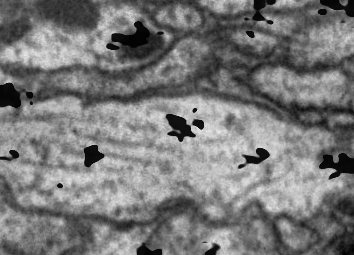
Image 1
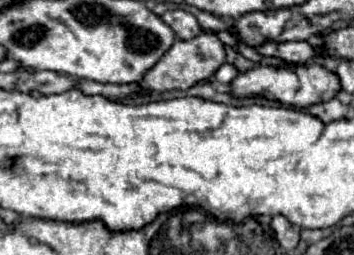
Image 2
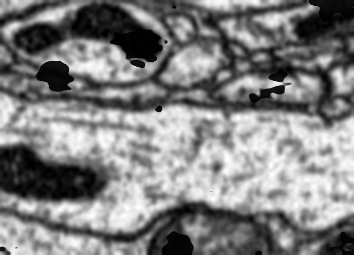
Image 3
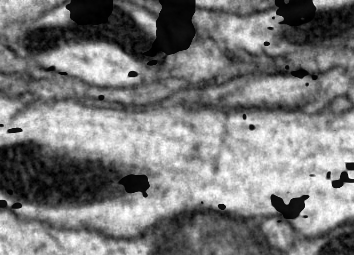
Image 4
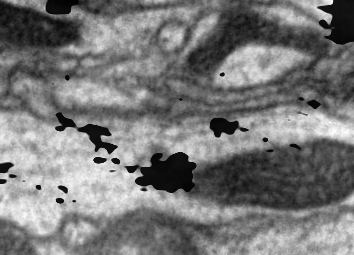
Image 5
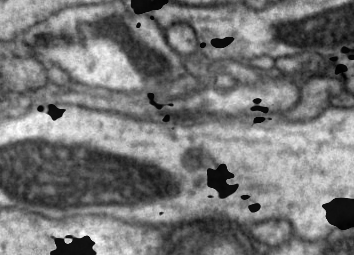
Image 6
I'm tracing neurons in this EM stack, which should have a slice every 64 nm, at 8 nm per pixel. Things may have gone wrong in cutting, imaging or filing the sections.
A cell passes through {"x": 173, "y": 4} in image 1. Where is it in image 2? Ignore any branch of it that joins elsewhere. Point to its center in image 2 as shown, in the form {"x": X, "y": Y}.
{"x": 184, "y": 24}

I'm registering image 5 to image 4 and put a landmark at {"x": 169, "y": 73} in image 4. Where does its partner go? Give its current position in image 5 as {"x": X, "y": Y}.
{"x": 184, "y": 73}

